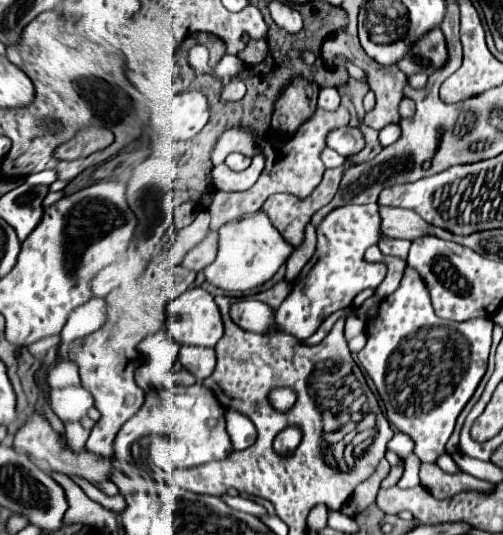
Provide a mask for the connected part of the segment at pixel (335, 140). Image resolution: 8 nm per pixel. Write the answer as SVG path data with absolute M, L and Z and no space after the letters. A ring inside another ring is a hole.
M337 127L327 135L327 147L335 149L339 155L347 157L363 149L363 135L357 127Z

